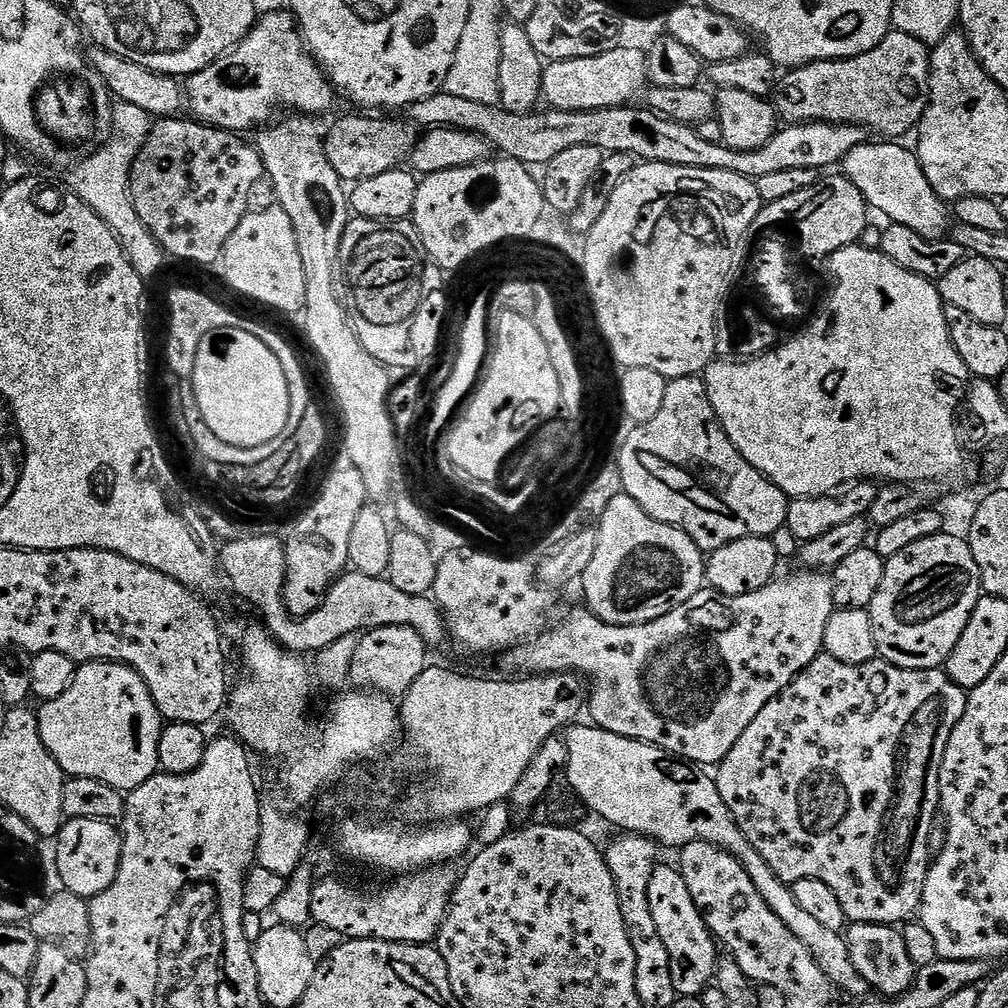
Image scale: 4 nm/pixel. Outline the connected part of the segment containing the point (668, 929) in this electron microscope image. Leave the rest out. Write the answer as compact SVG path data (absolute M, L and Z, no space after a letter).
M664 862L657 863L654 874L650 878L650 914L654 914L654 926L658 926L658 935L662 943L666 945L666 954L670 954L670 978L674 980L674 986L678 990L689 988L693 994L699 993L713 983L718 967L718 941L712 931L706 926L698 906L694 906L694 898L690 898L690 886L686 886L686 878L680 872L679 867L672 868Z

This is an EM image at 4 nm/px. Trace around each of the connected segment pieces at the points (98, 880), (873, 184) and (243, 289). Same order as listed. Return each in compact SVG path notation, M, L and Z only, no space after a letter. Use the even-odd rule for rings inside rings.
M94 818L68 820L55 837L56 872L63 891L85 898L102 894L114 882L122 858L122 832L115 823Z
M865 142L854 146L850 154L846 154L842 161L842 175L862 194L862 198L867 202L869 209L873 213L881 212L885 216L885 221L910 226L914 234L922 234L922 238L927 240L943 240L950 232L950 208L949 205L936 193L934 186L926 178L926 174L920 169L920 159L916 156L911 147L903 148L900 142L876 142L871 144Z
M279 206L271 207L261 212L249 211L242 218L238 230L230 234L222 257L224 280L234 291L260 304L292 312L295 308L300 310L304 307L306 276L303 274L298 242L294 238L294 226L286 210Z

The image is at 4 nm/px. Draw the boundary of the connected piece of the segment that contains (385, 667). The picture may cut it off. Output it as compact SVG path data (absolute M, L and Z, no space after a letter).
M382 626L365 631L360 636L358 650L354 650L351 683L356 683L353 685L360 690L379 692L393 698L403 697L429 667L428 652L429 645L424 643L418 630L410 630L410 626Z

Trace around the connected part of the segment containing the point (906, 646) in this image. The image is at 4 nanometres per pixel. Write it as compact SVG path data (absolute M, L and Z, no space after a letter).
M941 534L939 536L931 536L930 538L922 538L922 542L914 542L914 546L906 546L906 550L902 550L898 554L887 557L884 565L882 586L878 586L878 594L874 594L872 603L868 608L868 613L872 619L874 642L876 643L876 651L879 659L888 660L899 668L913 668L914 670L940 668L941 666L947 665L950 654L954 650L954 646L958 646L958 638L962 638L962 630L966 630L966 622L970 622L970 614L974 610L974 606L980 601L982 589L980 586L978 562L974 562L974 554L970 550L967 539L960 537L959 540L956 536L948 535L949 534Z

